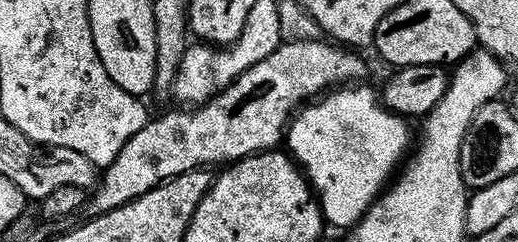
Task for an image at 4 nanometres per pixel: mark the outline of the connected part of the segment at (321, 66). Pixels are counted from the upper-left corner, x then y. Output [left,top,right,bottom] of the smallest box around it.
[86,37,368,217]

